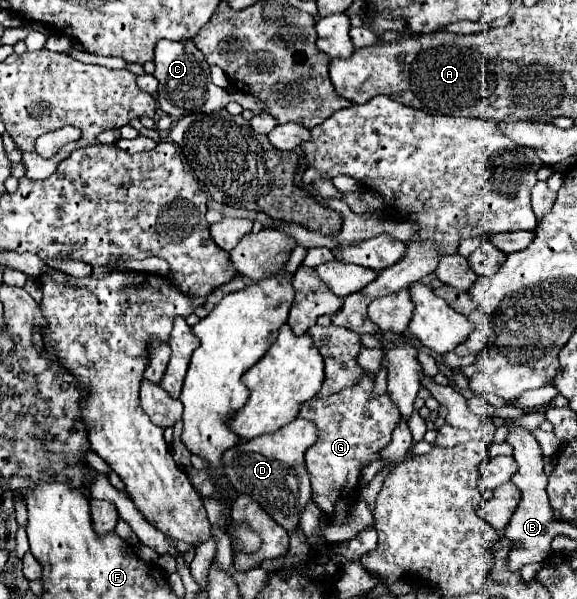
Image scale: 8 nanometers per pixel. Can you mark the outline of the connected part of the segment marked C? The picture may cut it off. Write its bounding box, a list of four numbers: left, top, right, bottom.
[153,39,231,119]

